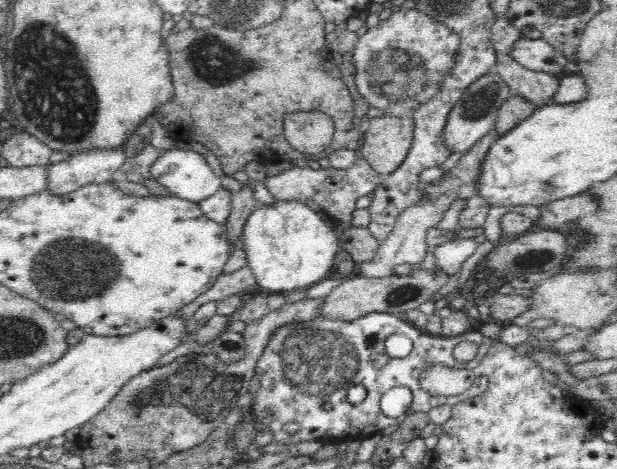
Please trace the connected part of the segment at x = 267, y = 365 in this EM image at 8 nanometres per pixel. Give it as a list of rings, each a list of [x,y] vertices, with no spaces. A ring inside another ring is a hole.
[[[372,312],[364,317],[345,322],[342,320],[329,320],[329,318],[319,318],[300,323],[291,323],[281,327],[273,338],[267,341],[265,351],[257,361],[255,373],[260,375],[261,387],[254,394],[254,403],[250,407],[257,420],[261,420],[261,425],[271,431],[273,437],[271,443],[290,443],[298,444],[300,441],[330,440],[340,442],[343,440],[359,440],[371,437],[376,431],[385,429],[389,425],[401,423],[408,415],[422,411],[428,412],[439,405],[449,404],[452,407],[457,403],[465,402],[487,391],[488,377],[484,375],[477,376],[473,385],[465,393],[457,396],[431,395],[429,392],[421,389],[419,386],[420,373],[424,372],[433,364],[443,364],[451,368],[476,369],[481,365],[485,354],[490,350],[494,343],[489,337],[483,337],[480,332],[466,332],[456,337],[430,337],[413,328],[411,325],[401,321],[397,315],[386,312]],[[394,334],[405,335],[412,341],[413,349],[407,357],[393,358],[387,355],[385,351],[385,339]],[[461,341],[472,341],[478,345],[476,356],[468,362],[459,362],[453,356],[453,349]],[[393,387],[407,387],[411,389],[413,395],[413,405],[407,413],[401,417],[390,418],[382,412],[380,401],[383,393],[387,393]],[[287,423],[297,423],[300,426],[300,432],[289,434],[285,431]]]

